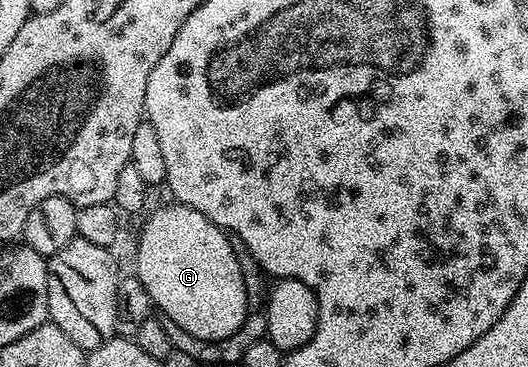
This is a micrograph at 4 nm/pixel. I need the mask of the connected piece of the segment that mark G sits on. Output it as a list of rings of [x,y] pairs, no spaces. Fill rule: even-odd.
[[[165,203],[149,214],[150,218],[142,225],[142,234],[137,234],[139,269],[137,277],[144,283],[144,291],[152,299],[155,310],[161,316],[172,319],[176,327],[184,327],[195,341],[213,343],[228,339],[244,323],[248,312],[244,275],[232,251],[232,243],[226,230],[212,223],[200,211],[187,205]]]

